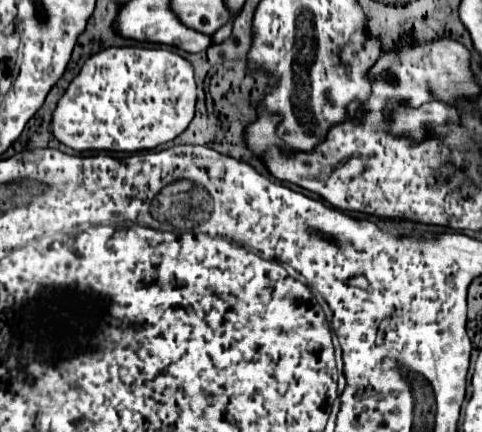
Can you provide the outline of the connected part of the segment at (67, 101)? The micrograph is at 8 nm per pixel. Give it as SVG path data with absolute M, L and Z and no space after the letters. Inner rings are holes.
M108 47L86 59L80 73L58 101L52 117L52 133L60 143L76 151L136 153L178 137L192 121L196 102L197 86L192 65L177 52L164 47Z

